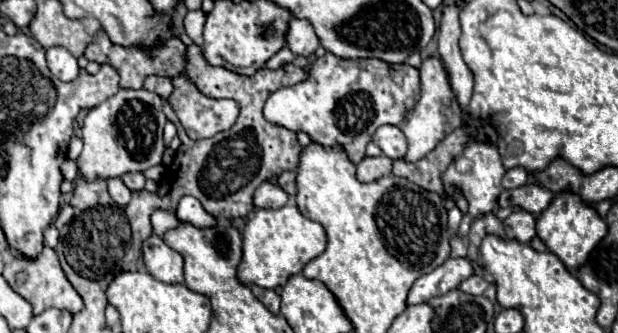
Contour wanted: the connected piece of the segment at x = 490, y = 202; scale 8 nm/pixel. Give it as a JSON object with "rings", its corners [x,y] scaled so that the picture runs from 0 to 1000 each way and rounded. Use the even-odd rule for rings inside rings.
{"rings":[[[761,423],[757,441],[751,447],[748,471],[757,477],[757,483],[764,489],[764,508],[754,514],[754,520],[748,520],[748,514],[741,514],[738,495],[731,489],[731,495],[722,508],[722,520],[715,526],[718,556],[722,556],[722,574],[728,580],[735,562],[744,562],[744,574],[751,580],[751,592],[757,598],[757,616],[761,616],[761,634],[757,634],[757,640],[761,640],[764,652],[786,646],[786,640],[793,640],[793,634],[803,622],[806,586],[812,580],[812,556],[809,556],[809,544],[812,544],[819,508],[816,508],[816,495],[812,495],[809,459],[806,459],[806,447],[796,441],[796,435]]]}

